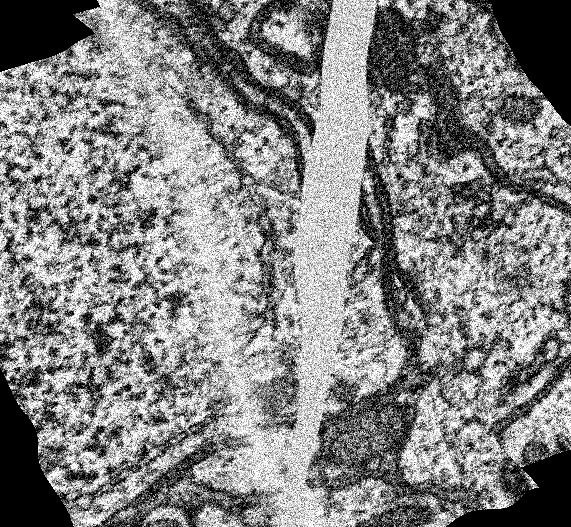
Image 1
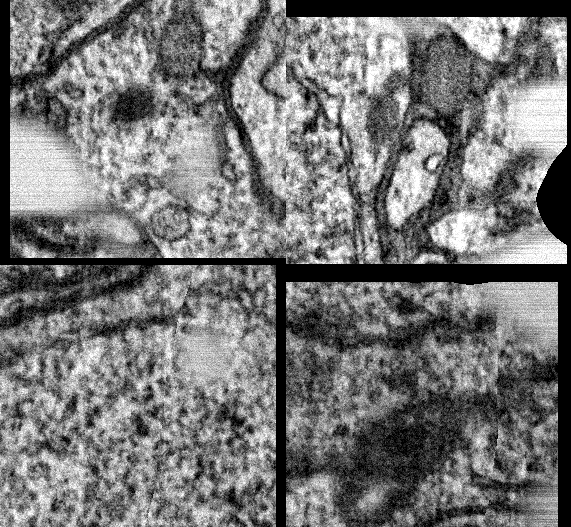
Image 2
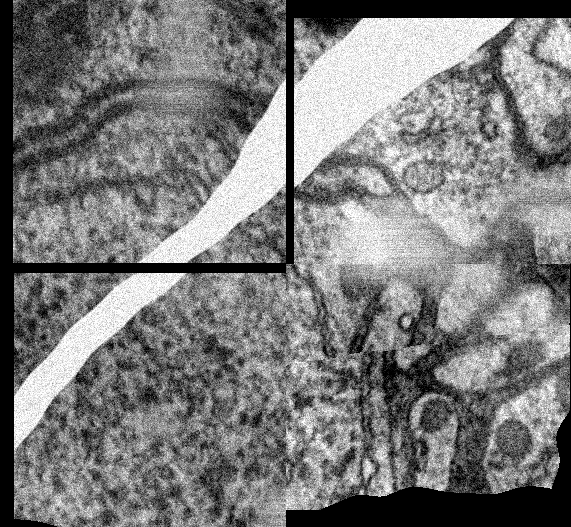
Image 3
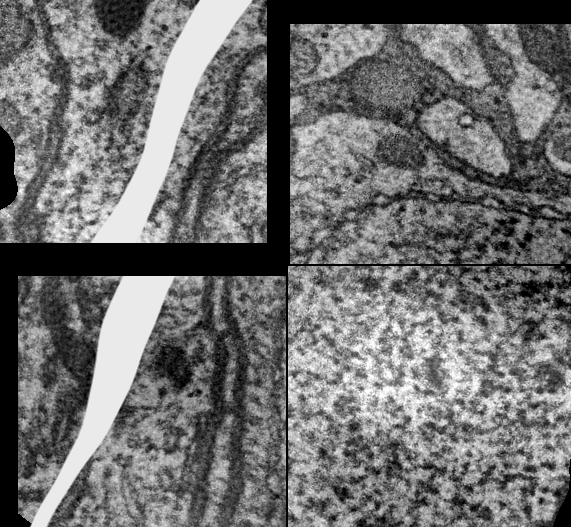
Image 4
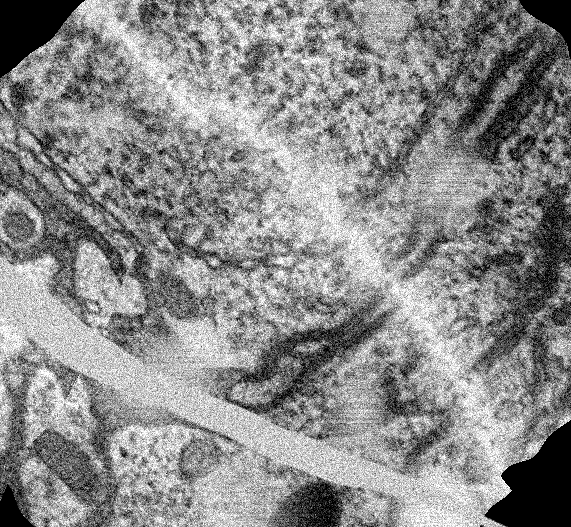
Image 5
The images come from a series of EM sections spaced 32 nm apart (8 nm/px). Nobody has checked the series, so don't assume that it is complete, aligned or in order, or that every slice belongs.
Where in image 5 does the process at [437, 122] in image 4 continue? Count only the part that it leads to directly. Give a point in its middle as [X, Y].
[95, 280]

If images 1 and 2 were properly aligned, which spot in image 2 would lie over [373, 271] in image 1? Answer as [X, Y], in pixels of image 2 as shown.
[23, 253]

